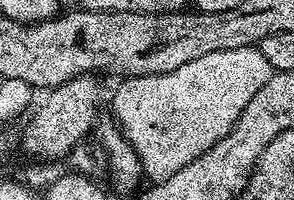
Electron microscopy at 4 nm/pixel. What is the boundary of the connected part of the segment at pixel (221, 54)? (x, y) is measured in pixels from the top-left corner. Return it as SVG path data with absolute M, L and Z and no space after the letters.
M246 45L201 55L177 71L120 80L111 97L111 109L128 143L137 151L146 180L154 183L177 175L181 167L225 139L249 99L269 83L272 72L259 48Z

